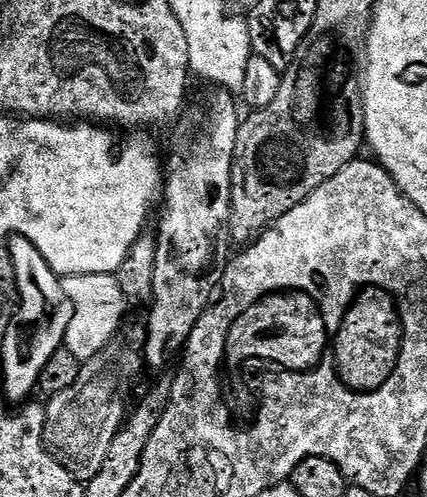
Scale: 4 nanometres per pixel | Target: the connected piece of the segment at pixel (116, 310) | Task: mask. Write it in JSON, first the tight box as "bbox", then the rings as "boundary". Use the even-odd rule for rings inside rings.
{"bbox":[61,275,127,360],"boundary":[[[66,275],[62,278],[61,284],[73,306],[71,325],[67,325],[63,346],[71,353],[75,353],[79,360],[95,357],[106,345],[118,338],[117,330],[125,319],[127,304],[117,276]]]}

